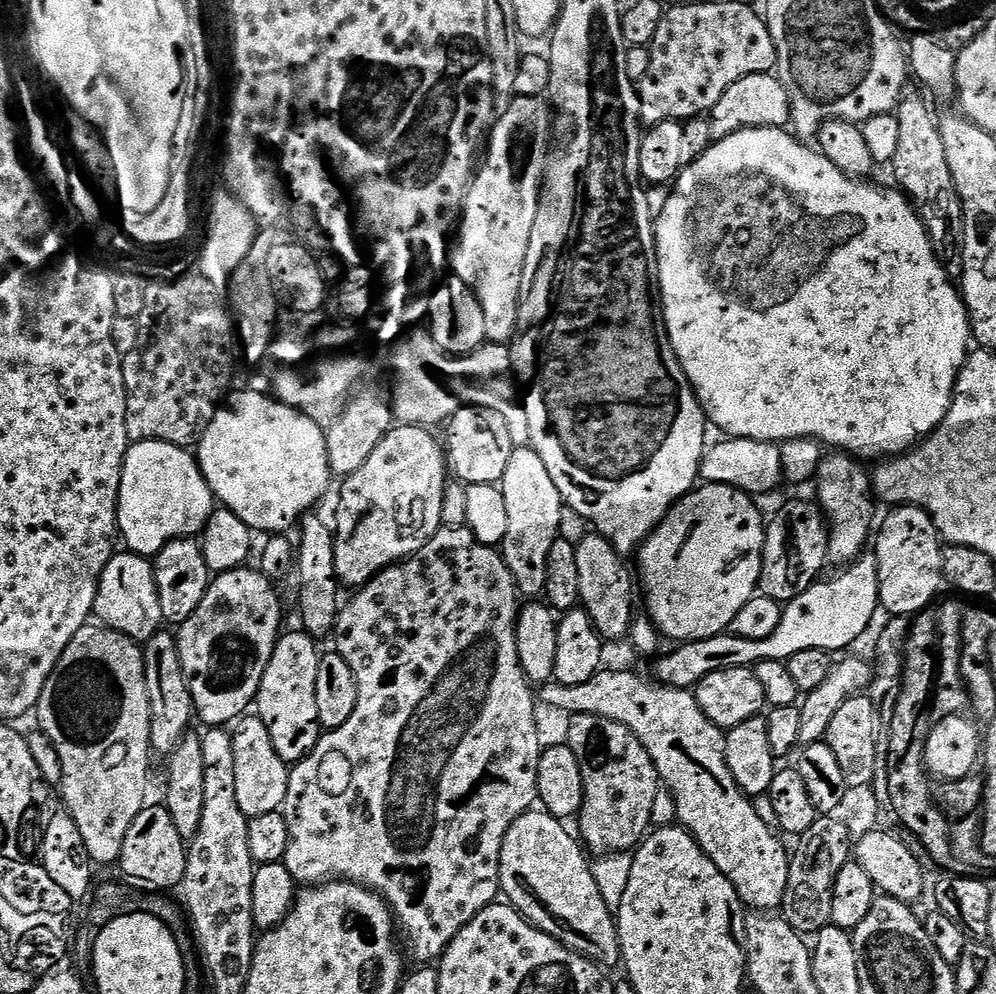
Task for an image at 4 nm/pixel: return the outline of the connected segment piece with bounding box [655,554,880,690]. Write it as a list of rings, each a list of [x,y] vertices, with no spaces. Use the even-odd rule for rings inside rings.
[[[861,554],[837,576],[821,579],[812,584],[798,598],[783,605],[784,613],[778,622],[778,630],[770,638],[751,640],[731,634],[711,636],[705,640],[689,640],[681,643],[669,656],[661,655],[655,661],[659,683],[670,688],[695,689],[697,684],[718,670],[731,668],[752,668],[758,662],[767,660],[788,661],[802,650],[822,650],[837,654],[859,641],[860,635],[870,626],[874,610],[880,607],[880,587],[878,586],[878,566],[872,554]]]

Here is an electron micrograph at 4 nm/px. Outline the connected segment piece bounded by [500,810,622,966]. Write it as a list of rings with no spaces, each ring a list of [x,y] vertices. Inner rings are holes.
[[[523,812],[514,822],[514,826],[506,830],[506,838],[502,842],[500,891],[506,897],[507,903],[521,912],[525,920],[531,922],[535,928],[541,928],[546,934],[555,936],[559,944],[565,944],[567,948],[595,960],[601,966],[619,965],[622,957],[613,909],[606,906],[602,890],[598,890],[598,882],[594,882],[592,866],[581,841],[573,833],[572,837],[564,828],[567,827],[549,812]]]

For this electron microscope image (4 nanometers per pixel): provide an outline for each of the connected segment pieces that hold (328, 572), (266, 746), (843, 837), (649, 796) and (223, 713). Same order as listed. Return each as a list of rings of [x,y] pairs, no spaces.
[[[309,514],[303,517],[302,529],[304,533],[298,540],[298,551],[295,553],[295,579],[300,579],[300,620],[303,631],[313,638],[321,638],[333,631],[336,626],[336,617],[340,614],[342,599],[339,592],[342,591],[340,579],[336,577],[334,566],[334,542],[336,537],[333,529],[328,528],[316,517]]]
[[[248,714],[235,725],[232,741],[234,742],[234,779],[238,789],[238,806],[242,814],[251,818],[280,812],[286,798],[290,768],[274,750],[270,742],[270,730],[266,730],[259,715]]]
[[[820,816],[813,827],[803,833],[797,841],[798,848],[789,859],[787,888],[782,905],[782,915],[789,926],[803,936],[812,936],[831,925],[833,916],[834,882],[843,866],[852,858],[854,844],[849,834],[849,828],[834,816]]]
[[[572,716],[569,721],[566,743],[574,750],[578,766],[582,766],[584,783],[579,839],[589,853],[596,852],[592,854],[631,853],[653,827],[654,798],[662,790],[656,764],[639,738],[610,718]]]
[[[243,566],[219,573],[209,583],[206,598],[202,598],[198,610],[193,616],[186,618],[186,622],[178,628],[180,661],[192,695],[194,712],[199,723],[201,720],[208,728],[231,725],[253,707],[258,690],[262,686],[262,674],[266,674],[266,666],[274,654],[276,641],[282,635],[277,585],[263,572],[250,567]]]

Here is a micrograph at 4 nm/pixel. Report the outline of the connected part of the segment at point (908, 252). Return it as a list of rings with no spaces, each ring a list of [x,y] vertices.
[[[744,128],[741,132],[735,132],[729,136],[721,136],[711,143],[697,160],[681,168],[680,175],[674,181],[674,189],[668,196],[668,201],[664,204],[664,209],[659,209],[654,220],[656,229],[656,275],[658,277],[658,295],[660,306],[664,314],[664,325],[668,331],[668,337],[672,343],[674,354],[686,374],[686,378],[691,382],[692,389],[696,392],[698,402],[704,408],[705,417],[712,420],[721,428],[725,437],[731,438],[741,436],[751,440],[770,440],[773,442],[783,442],[786,440],[819,440],[821,445],[832,450],[847,452],[848,455],[856,457],[861,462],[880,462],[885,458],[899,456],[926,439],[933,430],[946,418],[946,414],[952,405],[952,395],[958,382],[958,374],[962,366],[968,361],[970,345],[973,343],[972,323],[968,320],[968,311],[964,305],[963,295],[952,280],[948,277],[946,269],[940,265],[941,257],[934,247],[932,239],[924,228],[920,216],[916,213],[916,208],[912,201],[903,192],[895,187],[884,189],[876,184],[868,184],[867,179],[847,176],[830,158],[826,158],[824,153],[815,147],[807,148],[803,139],[797,138],[791,131],[784,128]]]

